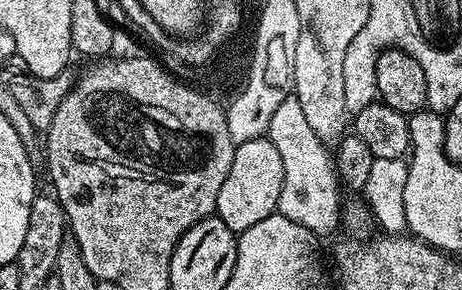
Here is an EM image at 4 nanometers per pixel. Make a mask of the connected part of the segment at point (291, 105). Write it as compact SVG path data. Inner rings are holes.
M288 101L278 107L277 113L273 113L273 121L269 138L277 147L284 166L284 184L281 185L280 201L277 208L278 214L284 215L289 221L297 221L297 225L305 225L316 237L331 234L341 225L341 202L339 203L340 180L337 178L337 167L327 156L328 148L317 137L317 133L307 130L307 122L301 117L297 118L297 107L294 102Z

